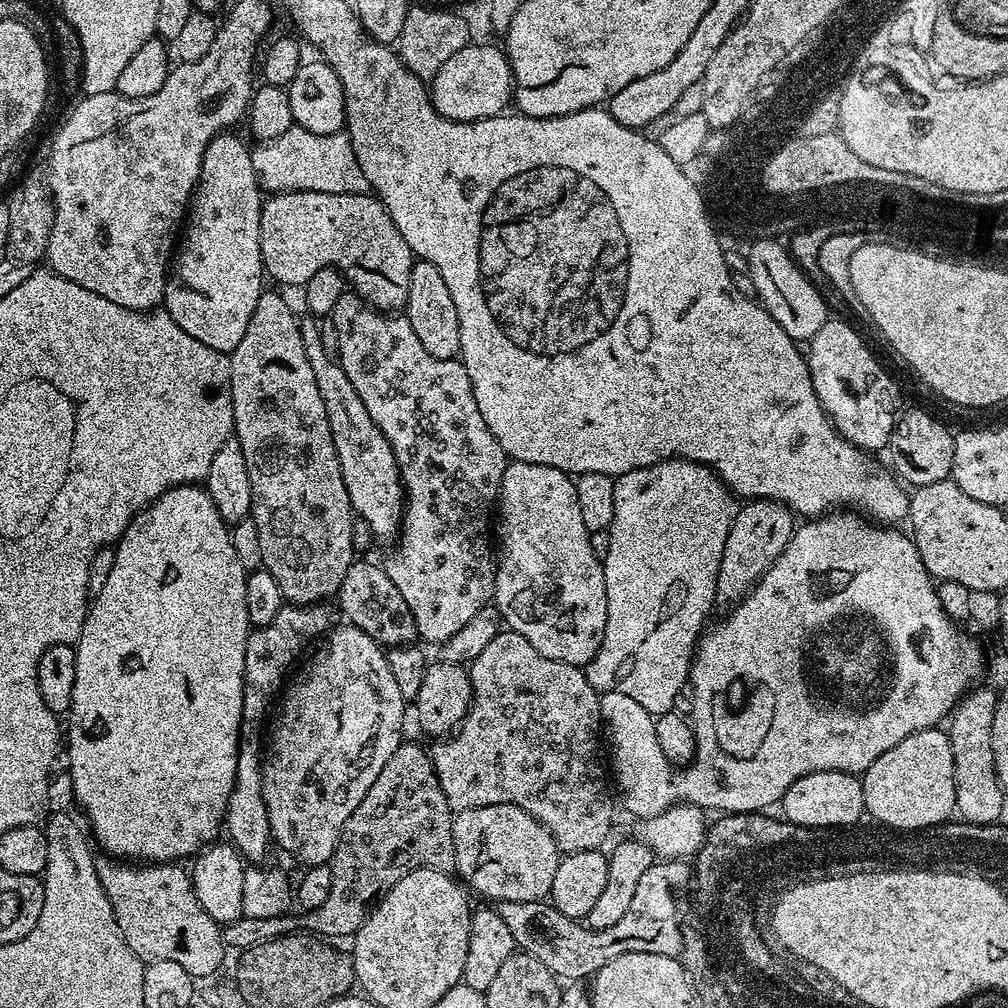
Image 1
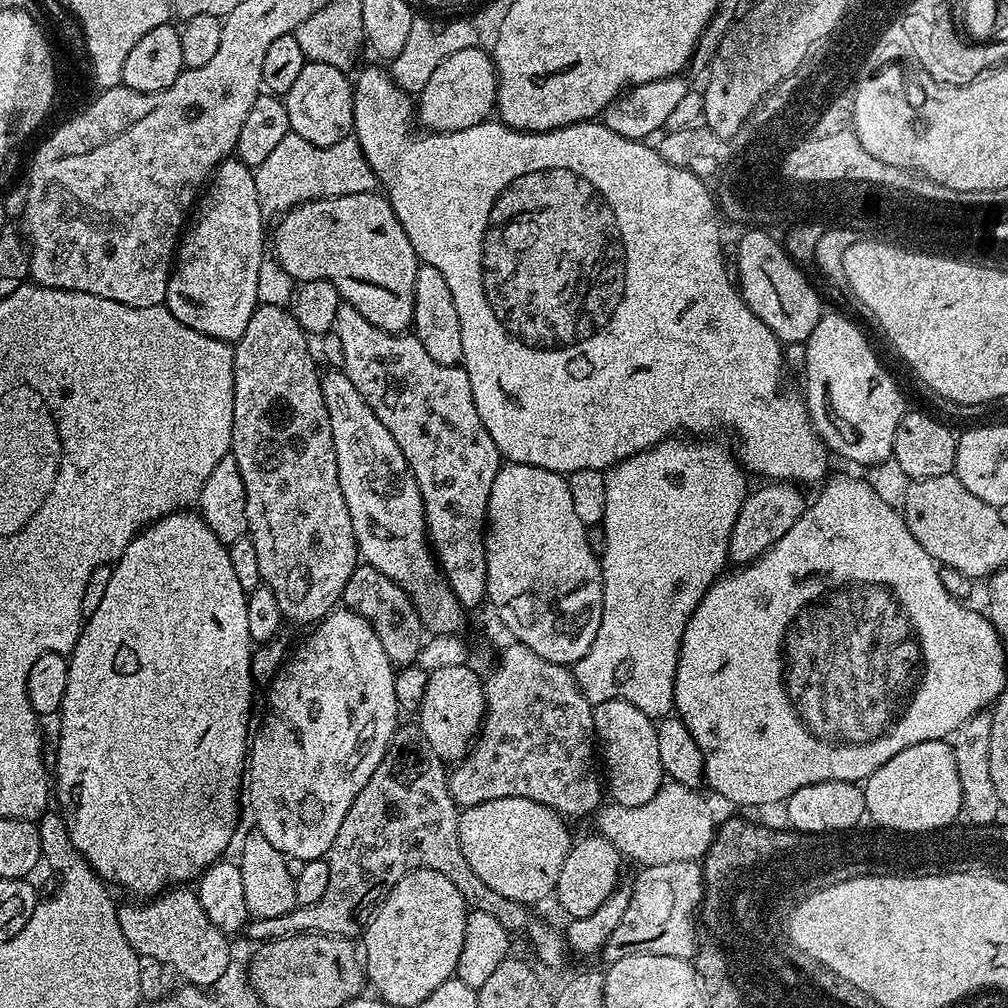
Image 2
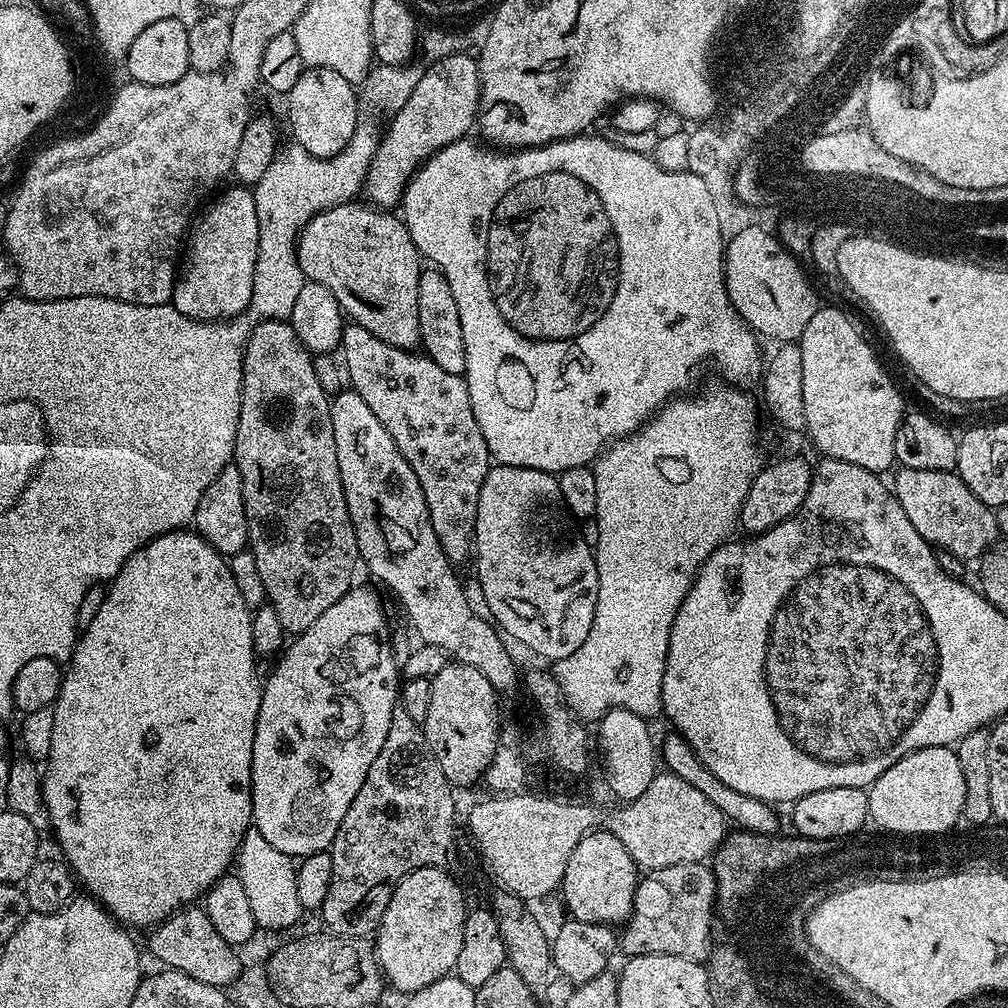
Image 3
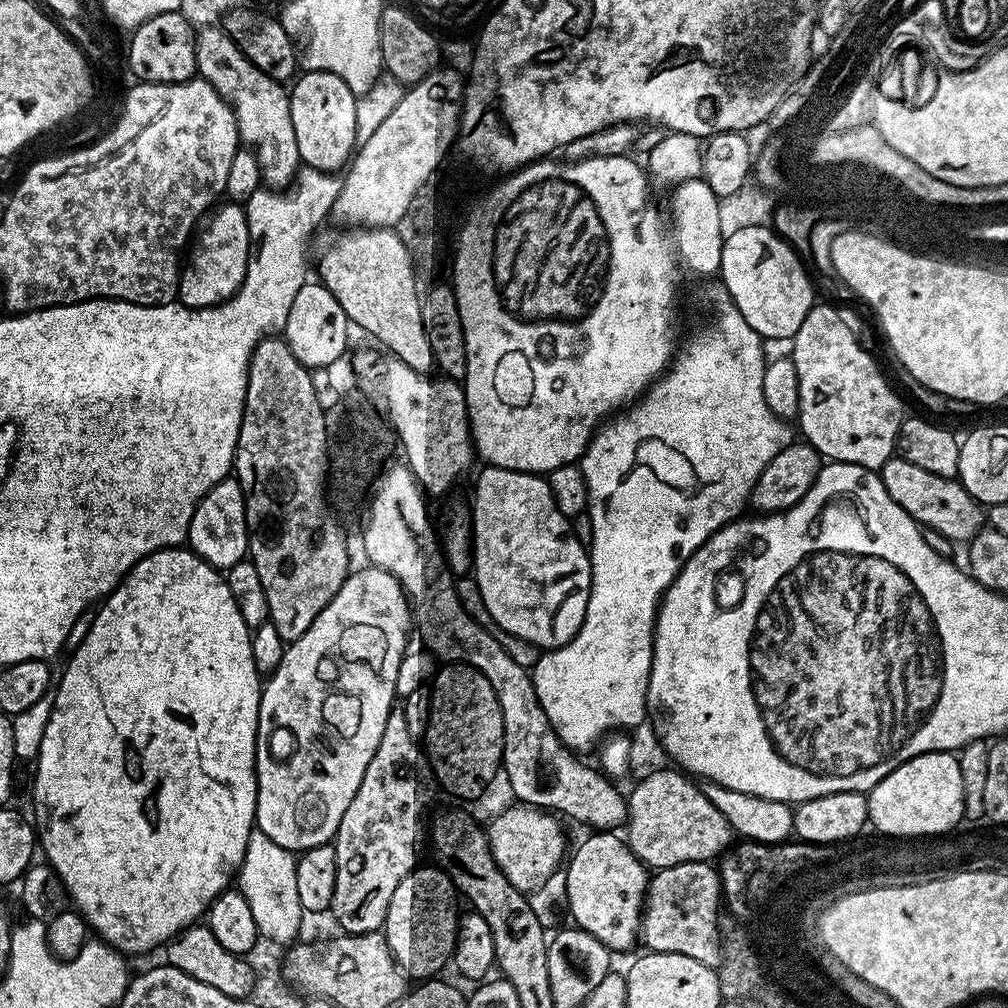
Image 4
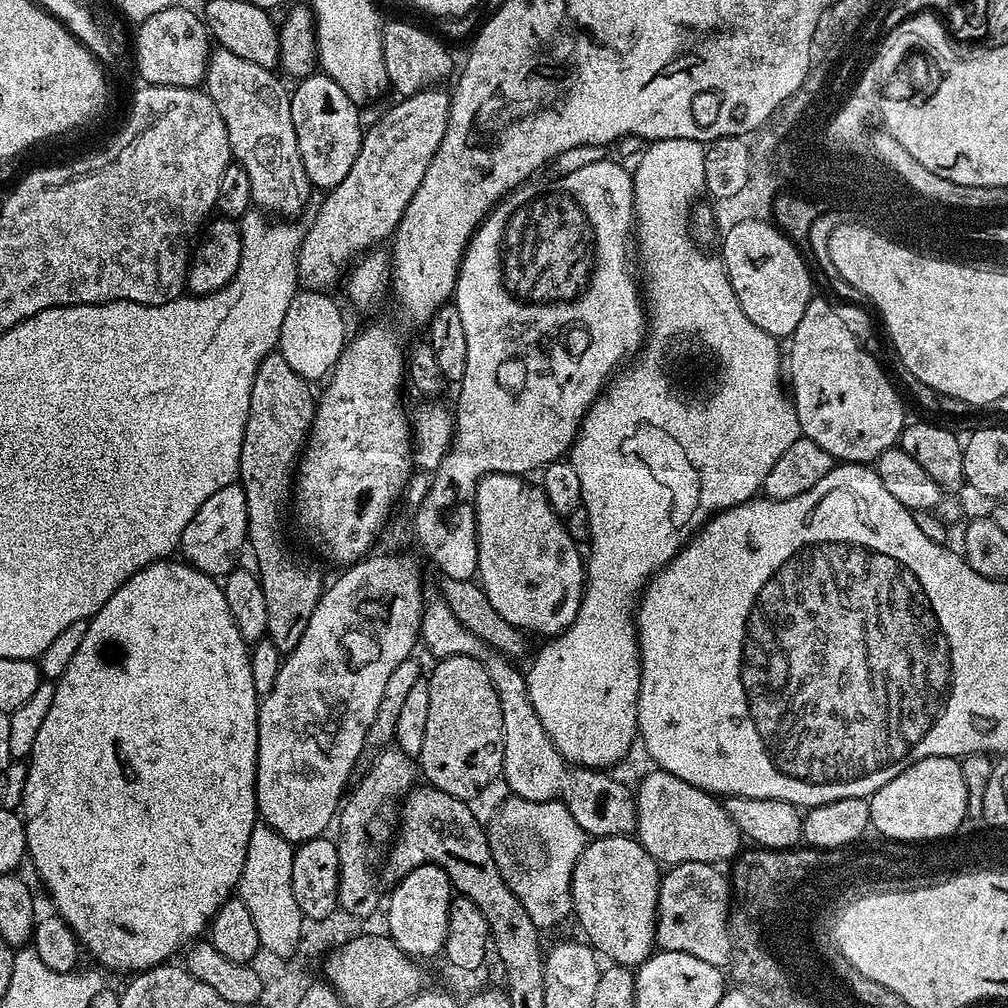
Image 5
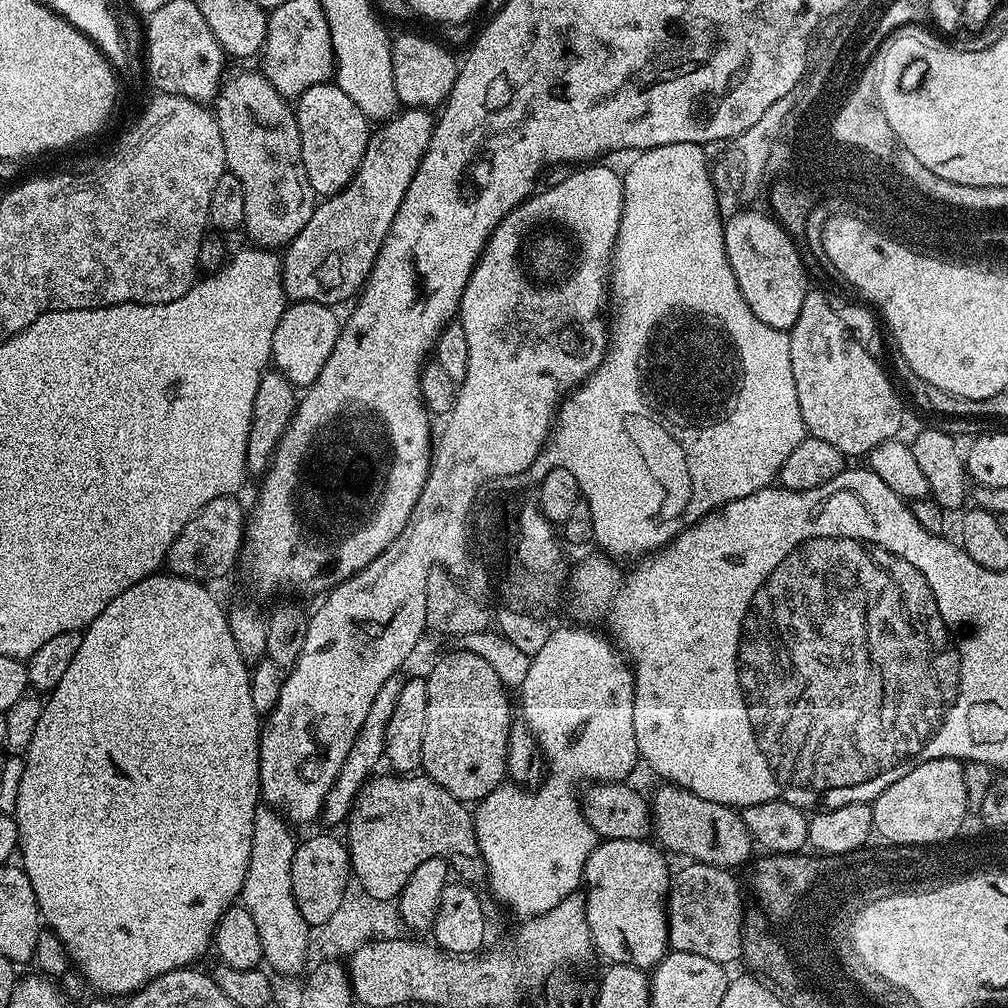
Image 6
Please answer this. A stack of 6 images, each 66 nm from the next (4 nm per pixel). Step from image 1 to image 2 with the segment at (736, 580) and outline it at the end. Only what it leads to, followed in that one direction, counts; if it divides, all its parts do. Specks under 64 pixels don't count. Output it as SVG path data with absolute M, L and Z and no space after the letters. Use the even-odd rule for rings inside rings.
M764 482L761 488L753 487L738 510L734 530L728 543L728 559L733 565L743 566L757 560L764 551L772 546L804 512L806 499L799 487L792 482Z

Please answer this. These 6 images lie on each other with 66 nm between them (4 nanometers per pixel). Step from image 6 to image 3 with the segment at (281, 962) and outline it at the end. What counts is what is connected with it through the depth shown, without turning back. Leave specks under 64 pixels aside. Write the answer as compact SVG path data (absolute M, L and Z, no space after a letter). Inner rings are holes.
M255 830L244 835L238 853L238 875L250 901L250 911L254 914L254 922L261 929L280 930L296 924L302 915L298 902L298 882L296 881L297 865L293 857L282 854L275 846L270 846L266 838Z

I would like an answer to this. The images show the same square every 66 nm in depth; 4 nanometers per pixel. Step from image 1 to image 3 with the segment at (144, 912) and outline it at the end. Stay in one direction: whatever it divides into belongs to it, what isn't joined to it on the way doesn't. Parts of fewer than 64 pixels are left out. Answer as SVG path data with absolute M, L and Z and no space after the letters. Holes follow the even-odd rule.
M189 906L168 916L161 924L147 933L148 948L161 960L165 969L190 974L198 982L206 982L215 988L227 989L240 979L241 966L236 948L214 930L203 907Z

